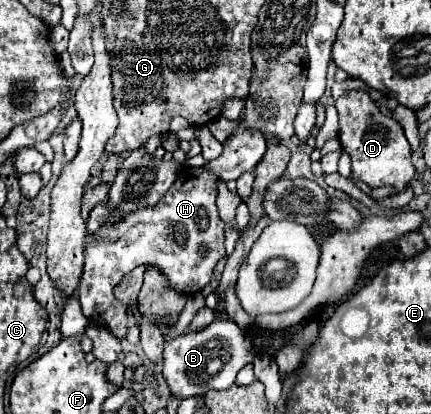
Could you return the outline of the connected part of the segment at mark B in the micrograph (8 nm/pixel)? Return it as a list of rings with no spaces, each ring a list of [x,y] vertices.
[[[218,318],[200,332],[188,332],[164,342],[164,378],[174,398],[194,398],[208,390],[226,390],[238,370],[254,360],[250,338],[230,318]]]

